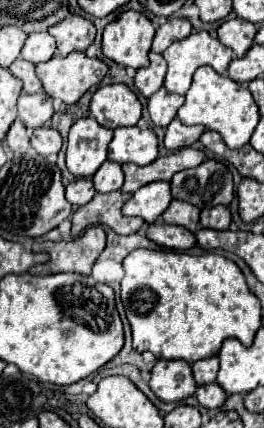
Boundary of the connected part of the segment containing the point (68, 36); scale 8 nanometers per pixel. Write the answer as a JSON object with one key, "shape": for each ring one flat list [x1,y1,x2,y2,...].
{"shape":[[69,16,49,28,49,34,57,40,57,56,67,56,75,50,85,52,95,38,95,26,83,16]]}

